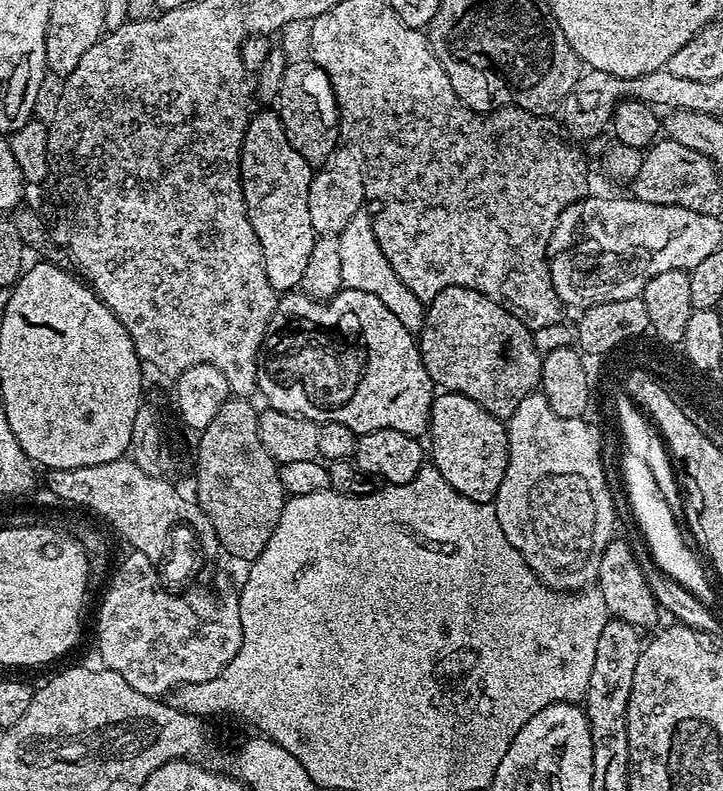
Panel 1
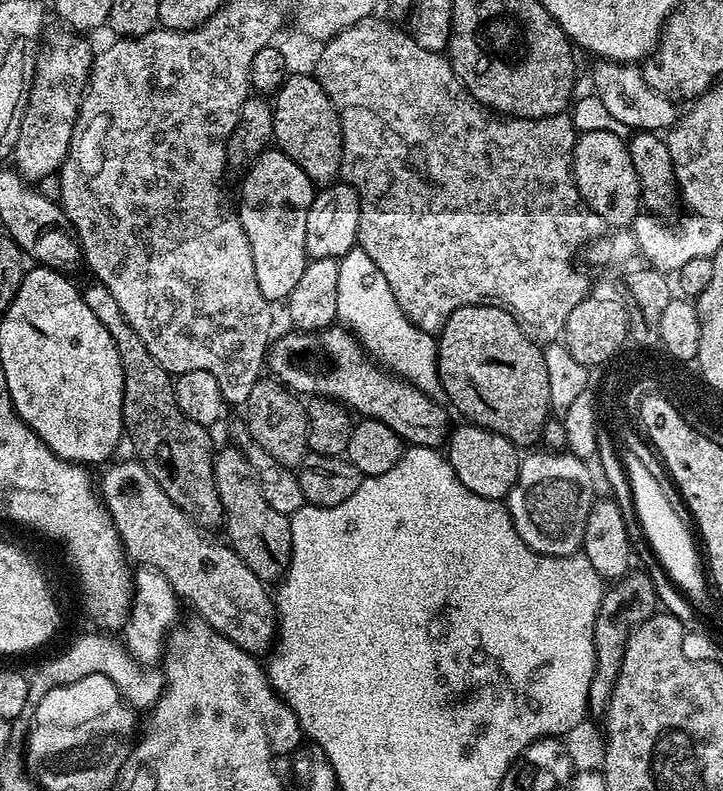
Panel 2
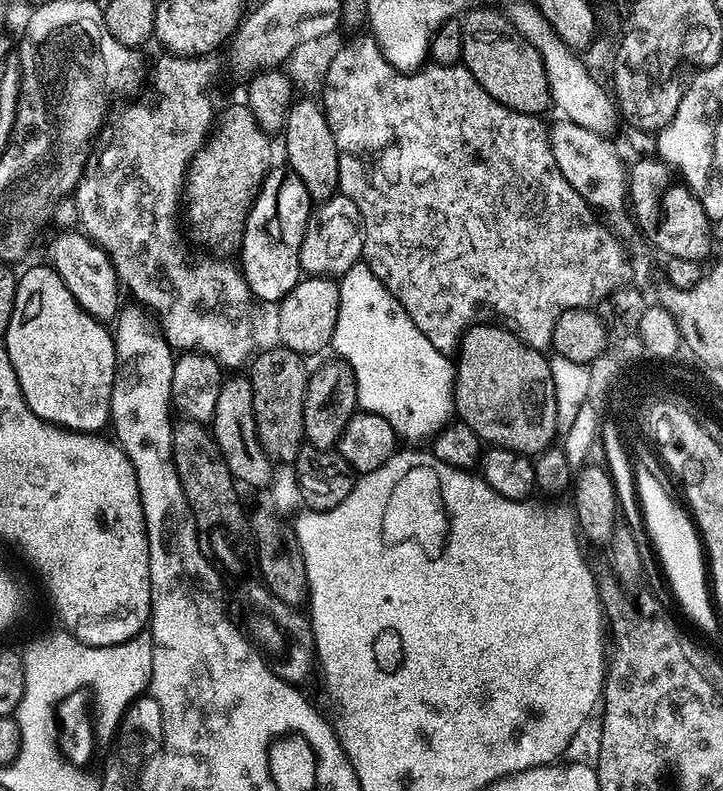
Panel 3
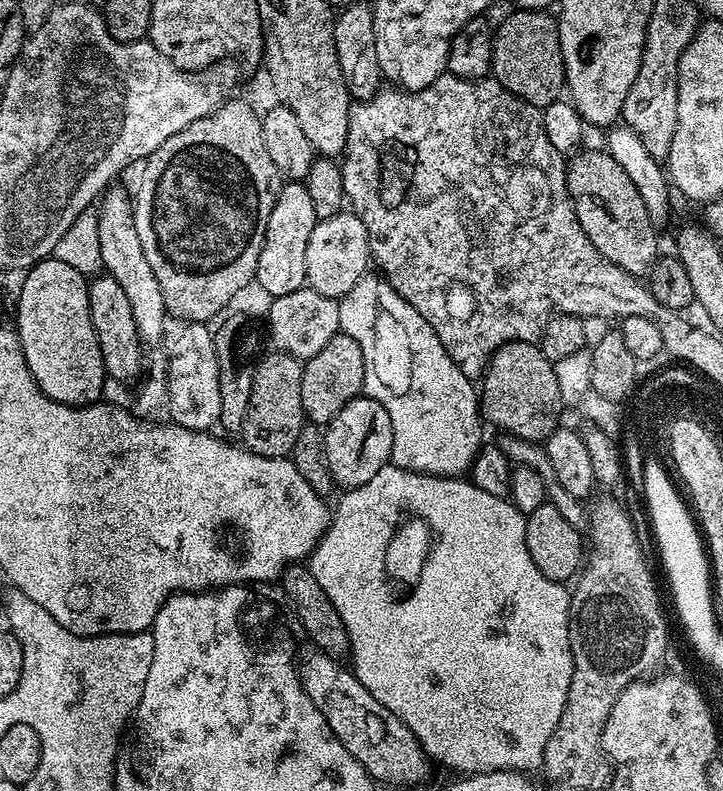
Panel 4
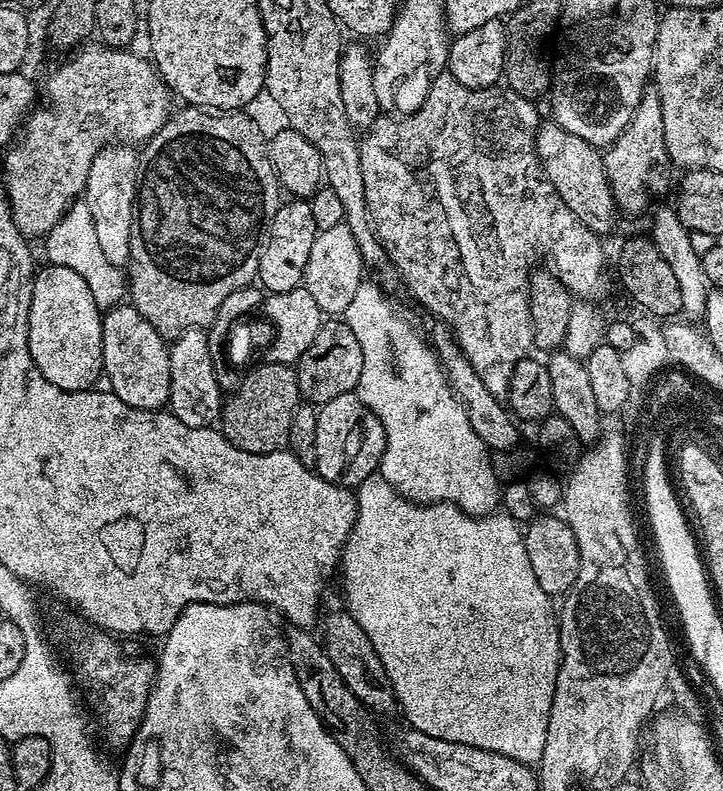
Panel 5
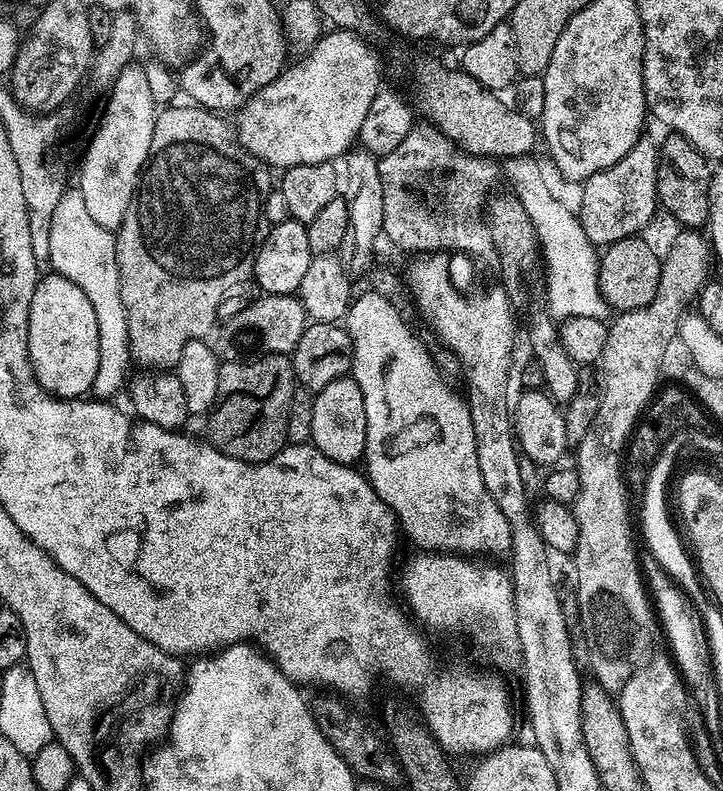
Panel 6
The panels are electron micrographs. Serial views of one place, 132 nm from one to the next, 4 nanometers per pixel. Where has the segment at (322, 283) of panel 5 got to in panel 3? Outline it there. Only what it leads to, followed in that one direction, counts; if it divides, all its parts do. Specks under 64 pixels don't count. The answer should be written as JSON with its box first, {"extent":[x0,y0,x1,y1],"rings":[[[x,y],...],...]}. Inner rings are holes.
{"extent":[301,194,364,278],"rings":[[[337,194],[323,201],[308,219],[308,229],[302,238],[301,269],[309,277],[339,278],[350,266],[361,263],[364,255],[364,219],[350,198]]]}

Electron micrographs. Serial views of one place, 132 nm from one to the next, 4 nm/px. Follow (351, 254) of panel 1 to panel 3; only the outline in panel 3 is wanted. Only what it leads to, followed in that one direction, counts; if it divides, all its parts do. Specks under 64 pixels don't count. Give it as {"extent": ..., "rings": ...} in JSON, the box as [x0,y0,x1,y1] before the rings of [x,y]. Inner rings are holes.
{"extent":[330,264,456,441],"rings":[[[367,264],[350,266],[338,283],[340,305],[330,348],[354,370],[357,405],[365,412],[384,416],[401,441],[431,441],[454,420],[456,370],[453,361],[445,353],[434,350],[430,338],[414,326],[394,294],[390,294]]]}

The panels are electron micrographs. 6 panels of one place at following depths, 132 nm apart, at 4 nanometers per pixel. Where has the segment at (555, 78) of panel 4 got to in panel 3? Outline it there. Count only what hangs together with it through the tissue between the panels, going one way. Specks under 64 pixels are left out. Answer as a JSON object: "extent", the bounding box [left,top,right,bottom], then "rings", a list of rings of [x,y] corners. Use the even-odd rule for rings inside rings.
{"extent":[463,10,552,116],"rings":[[[472,10],[463,17],[463,67],[468,68],[470,74],[474,74],[474,78],[482,86],[482,90],[486,90],[486,94],[490,94],[490,98],[502,102],[502,106],[506,106],[510,110],[525,112],[531,116],[540,116],[544,114],[544,111],[550,108],[552,104],[552,95],[550,94],[550,86],[546,78],[546,66],[542,62],[538,50],[534,50],[534,46],[531,42],[523,40],[523,38],[513,30],[507,15],[500,13],[499,16],[496,12],[484,11],[485,10]]]}

